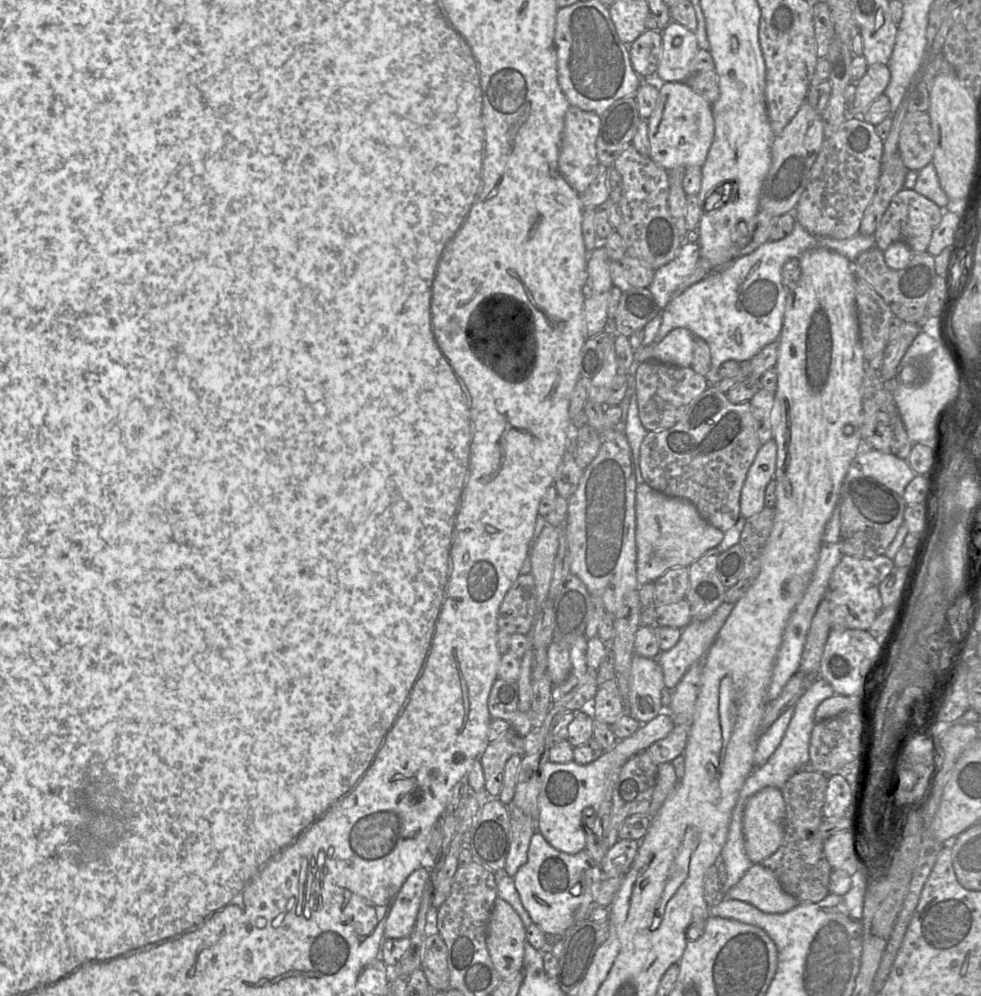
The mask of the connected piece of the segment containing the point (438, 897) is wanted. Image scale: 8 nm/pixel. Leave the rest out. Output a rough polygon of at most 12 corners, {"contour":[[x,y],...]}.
{"contour":[[463,834],[450,842],[444,864],[434,880],[431,900],[439,909],[450,894],[458,869]]}

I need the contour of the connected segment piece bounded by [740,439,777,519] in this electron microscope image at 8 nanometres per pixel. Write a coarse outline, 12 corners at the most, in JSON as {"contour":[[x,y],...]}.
{"contour":[[764,443],[740,495],[740,515],[763,510],[766,486],[776,471],[777,445]]}

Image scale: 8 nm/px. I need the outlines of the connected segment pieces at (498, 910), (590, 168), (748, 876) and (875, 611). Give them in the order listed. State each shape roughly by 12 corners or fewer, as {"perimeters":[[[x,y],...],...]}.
{"perimeters":[[[496,898],[486,945],[503,980],[524,966],[526,927]],[[568,106],[558,170],[578,194],[600,167],[597,114]],[[754,864],[724,899],[764,913],[799,904],[768,868]],[[884,554],[843,555],[824,595],[832,628],[869,630],[883,609]]]}

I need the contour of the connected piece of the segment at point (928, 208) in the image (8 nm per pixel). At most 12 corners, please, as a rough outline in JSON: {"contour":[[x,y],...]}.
{"contour":[[914,189],[891,200],[874,233],[885,251],[927,252],[944,210]]}

